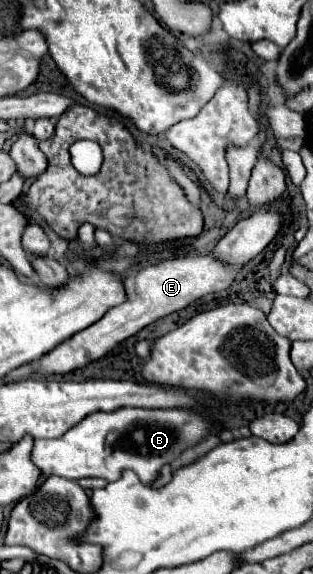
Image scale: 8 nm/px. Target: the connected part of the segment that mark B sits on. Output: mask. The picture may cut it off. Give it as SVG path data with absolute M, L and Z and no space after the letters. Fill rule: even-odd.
M117 409L111 413L91 413L73 429L69 429L59 439L39 439L33 445L31 461L37 465L43 477L59 475L63 479L83 479L83 477L103 477L107 481L117 481L123 469L131 469L139 475L143 483L153 483L165 463L171 463L185 447L195 445L209 433L209 423L185 409Z

